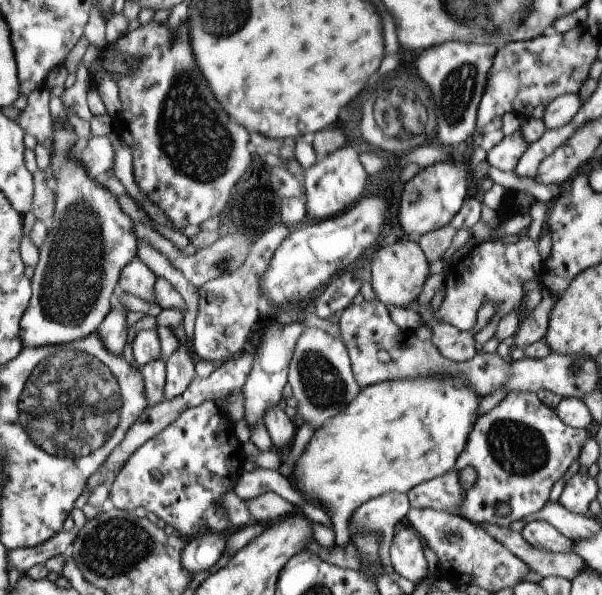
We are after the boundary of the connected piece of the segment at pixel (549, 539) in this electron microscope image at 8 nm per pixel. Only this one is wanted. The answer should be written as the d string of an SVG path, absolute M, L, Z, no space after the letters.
M532 520L525 523L520 535L526 543L529 543L537 550L560 552L561 554L570 554L573 551L573 541L564 537L544 520Z

